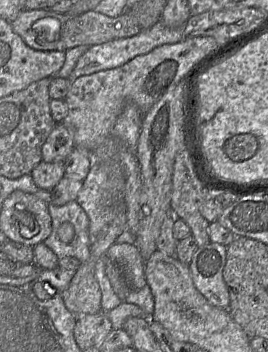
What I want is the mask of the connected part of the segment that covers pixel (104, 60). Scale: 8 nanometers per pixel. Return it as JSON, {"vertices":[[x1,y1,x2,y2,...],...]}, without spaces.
{"vertices":[[160,20,134,36,90,46,77,60,69,79,74,81,81,76,120,67,158,46,175,44,184,38,186,36,183,33,183,27,170,28]]}

